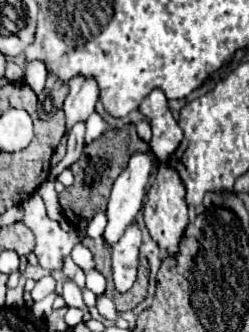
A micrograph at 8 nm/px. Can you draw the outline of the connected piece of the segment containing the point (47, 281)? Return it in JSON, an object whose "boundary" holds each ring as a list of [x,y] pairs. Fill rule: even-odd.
{"boundary":[[[49,274],[49,276],[41,278],[41,280],[35,284],[35,288],[31,290],[31,296],[33,296],[35,302],[39,302],[39,300],[43,300],[47,294],[51,294],[53,290],[55,290],[55,278]]]}

